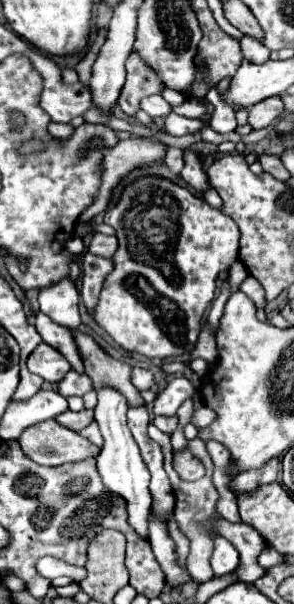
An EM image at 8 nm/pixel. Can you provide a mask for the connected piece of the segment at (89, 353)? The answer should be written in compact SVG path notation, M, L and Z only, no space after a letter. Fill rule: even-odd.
M76 333L76 343L84 359L86 375L92 379L94 391L100 391L102 387L116 389L126 397L128 407L142 407L144 399L136 387L130 383L130 365L124 361L116 361L108 357L88 335Z

